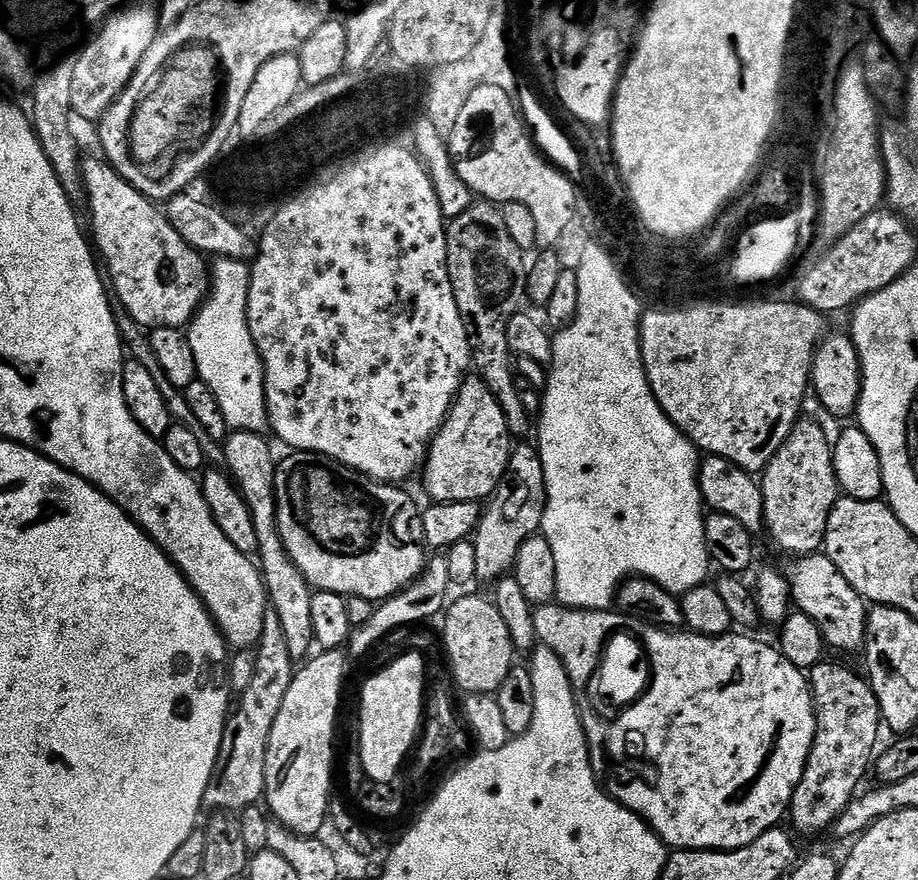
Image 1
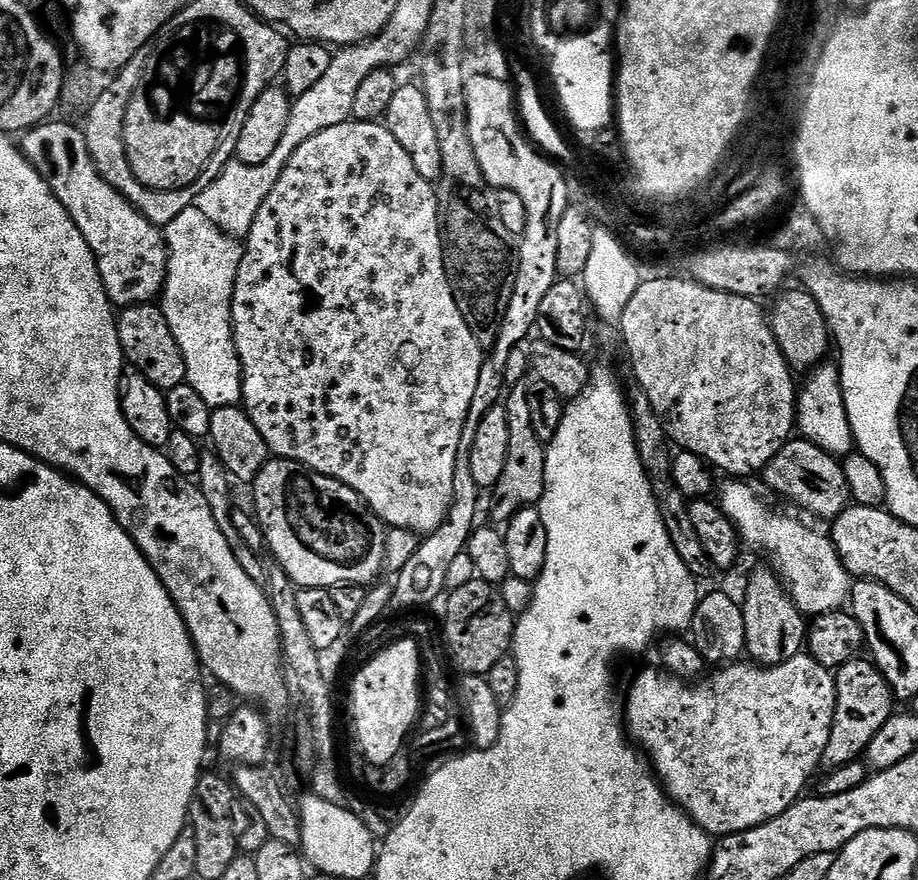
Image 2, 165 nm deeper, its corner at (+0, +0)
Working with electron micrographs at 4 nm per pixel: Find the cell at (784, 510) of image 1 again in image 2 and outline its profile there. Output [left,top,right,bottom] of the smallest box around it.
[742,567,806,666]

